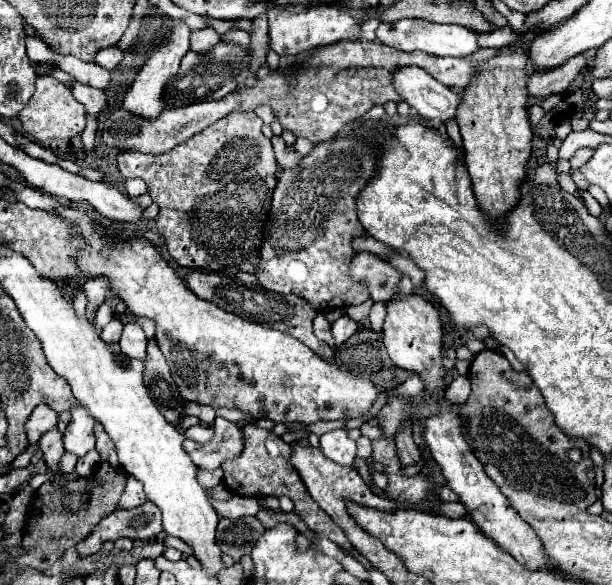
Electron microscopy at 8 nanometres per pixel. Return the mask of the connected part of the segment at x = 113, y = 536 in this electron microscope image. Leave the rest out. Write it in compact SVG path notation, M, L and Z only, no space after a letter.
M144 502L138 508L130 510L114 510L112 516L104 518L88 538L84 538L76 552L80 558L96 554L106 540L118 540L118 538L132 538L132 540L152 540L162 532L162 520L160 510L152 502Z

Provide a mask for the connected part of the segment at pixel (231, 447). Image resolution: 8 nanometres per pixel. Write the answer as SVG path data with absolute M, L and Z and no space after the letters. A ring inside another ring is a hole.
M216 418L214 422L214 436L210 442L199 444L192 440L184 440L182 448L192 458L196 468L202 470L218 470L226 460L234 460L242 452L242 438L244 428L236 422Z

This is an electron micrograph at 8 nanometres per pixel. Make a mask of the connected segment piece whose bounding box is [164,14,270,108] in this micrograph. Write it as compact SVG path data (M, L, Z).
M260 14L252 20L252 32L250 32L250 46L242 48L240 44L234 42L224 42L220 40L210 52L188 52L182 58L180 70L176 78L168 80L166 86L166 102L168 108L178 108L178 106L188 106L192 102L204 102L204 100L220 100L228 92L234 92L240 84L246 82L250 74L256 74L256 70L266 62L266 54L270 50L268 35L268 18L266 14Z

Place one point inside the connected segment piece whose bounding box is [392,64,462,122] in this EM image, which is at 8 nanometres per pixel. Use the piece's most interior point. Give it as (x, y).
(429, 98)

